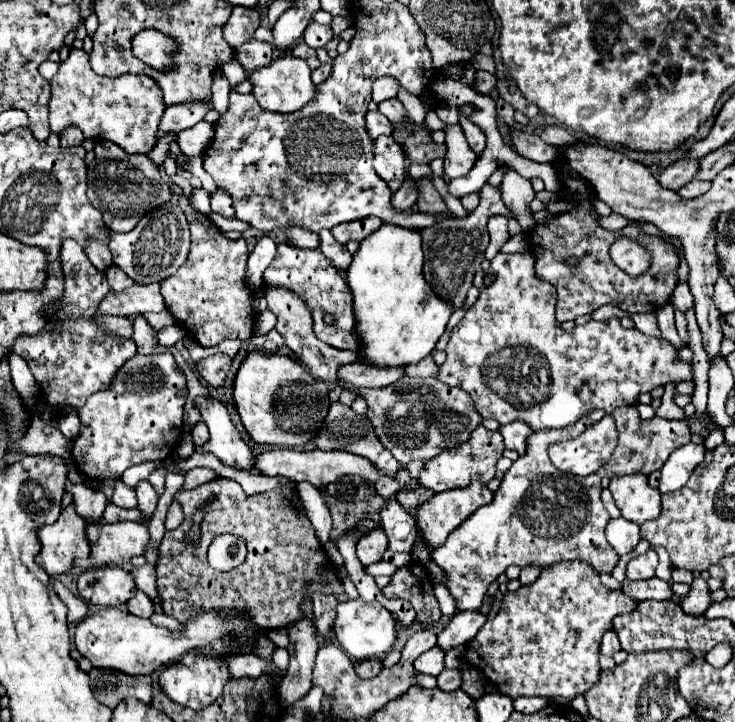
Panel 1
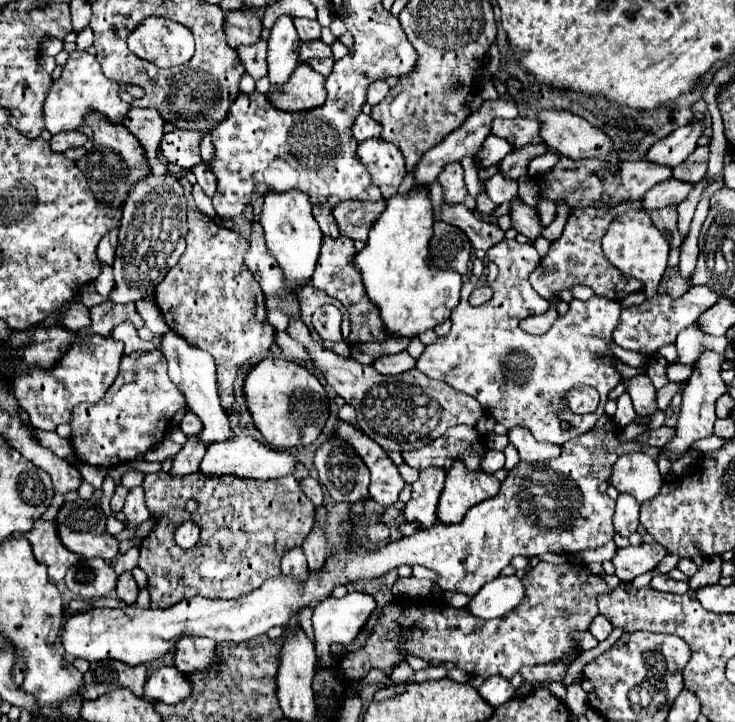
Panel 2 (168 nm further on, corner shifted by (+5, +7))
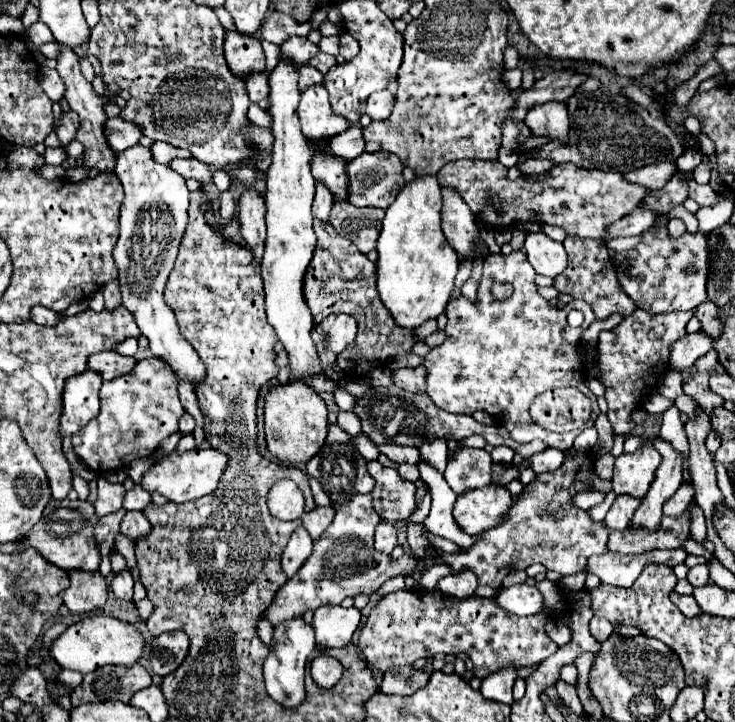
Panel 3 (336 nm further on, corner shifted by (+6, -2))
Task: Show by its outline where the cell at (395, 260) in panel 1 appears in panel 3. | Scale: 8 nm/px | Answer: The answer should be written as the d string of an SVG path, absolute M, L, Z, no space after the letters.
M436 176L414 178L388 206L378 238L378 292L398 326L418 328L430 318L438 318L454 290L458 256L442 234L440 222L442 190Z

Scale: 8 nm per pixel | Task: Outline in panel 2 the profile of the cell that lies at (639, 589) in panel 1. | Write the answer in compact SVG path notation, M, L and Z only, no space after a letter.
M657 575L651 579L651 587L657 591L667 591L667 593L689 593L689 585L683 581L675 581L669 575Z

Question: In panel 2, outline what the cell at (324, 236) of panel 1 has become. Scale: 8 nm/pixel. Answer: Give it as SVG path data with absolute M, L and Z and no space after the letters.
M325 205L325 209L323 207L313 207L313 217L315 217L315 221L319 223L319 227L321 227L321 231L327 235L327 237L339 237L341 233L339 233L339 229L337 229L337 223L335 223L335 219L333 219L333 215L331 215L331 209Z

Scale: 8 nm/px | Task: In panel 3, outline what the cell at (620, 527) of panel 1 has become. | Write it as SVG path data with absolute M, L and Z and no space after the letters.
M628 494L626 496L616 496L612 508L608 510L606 518L604 518L604 526L608 530L626 530L632 516L634 516L634 510L638 508L638 502L636 498L630 498Z

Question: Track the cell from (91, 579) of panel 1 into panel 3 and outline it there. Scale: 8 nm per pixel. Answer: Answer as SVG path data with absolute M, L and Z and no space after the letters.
M70 570L70 586L60 594L64 606L74 614L96 612L108 598L108 586L98 570Z

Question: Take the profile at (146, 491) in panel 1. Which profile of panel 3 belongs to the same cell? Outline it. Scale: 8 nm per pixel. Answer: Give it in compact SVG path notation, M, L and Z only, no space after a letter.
M126 512L122 524L120 524L122 536L130 538L132 542L138 542L140 538L146 538L150 532L150 522L144 518L142 512Z

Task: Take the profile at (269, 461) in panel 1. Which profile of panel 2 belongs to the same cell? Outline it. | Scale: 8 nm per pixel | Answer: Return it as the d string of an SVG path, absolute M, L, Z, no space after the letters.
M233 437L229 441L221 441L207 447L207 453L201 461L201 471L205 475L237 475L237 477L251 477L251 479L277 479L293 473L295 465L299 465L299 457L289 451L271 449L251 437Z

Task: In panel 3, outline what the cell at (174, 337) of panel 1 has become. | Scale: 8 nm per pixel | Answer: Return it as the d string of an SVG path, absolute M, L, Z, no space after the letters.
M126 338L118 346L114 346L114 350L118 350L118 354L122 354L122 356L134 356L138 350L138 342L136 342L136 338Z

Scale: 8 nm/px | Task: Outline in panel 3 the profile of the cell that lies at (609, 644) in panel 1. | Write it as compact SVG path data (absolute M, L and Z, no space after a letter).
M594 616L594 618L590 620L590 634L592 634L598 642L604 642L612 632L614 632L614 626L612 626L610 622L606 622L606 618Z

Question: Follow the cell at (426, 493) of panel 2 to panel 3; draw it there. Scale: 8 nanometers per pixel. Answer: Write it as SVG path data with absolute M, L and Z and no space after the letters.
M424 438L424 442L420 444L418 450L428 464L432 464L436 470L444 472L446 460L448 460L448 448L446 448L444 438Z

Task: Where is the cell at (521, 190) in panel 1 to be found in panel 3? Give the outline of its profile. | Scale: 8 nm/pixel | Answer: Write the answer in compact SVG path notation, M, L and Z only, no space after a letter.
M528 234L524 250L536 274L556 278L568 266L564 246L550 240L546 234Z

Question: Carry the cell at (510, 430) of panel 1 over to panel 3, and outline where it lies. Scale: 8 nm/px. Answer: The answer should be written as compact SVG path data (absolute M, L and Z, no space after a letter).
M548 448L546 452L540 452L536 456L530 458L532 460L532 470L536 474L542 474L542 472L554 472L562 466L564 462L564 452L562 450L556 450L556 448Z

